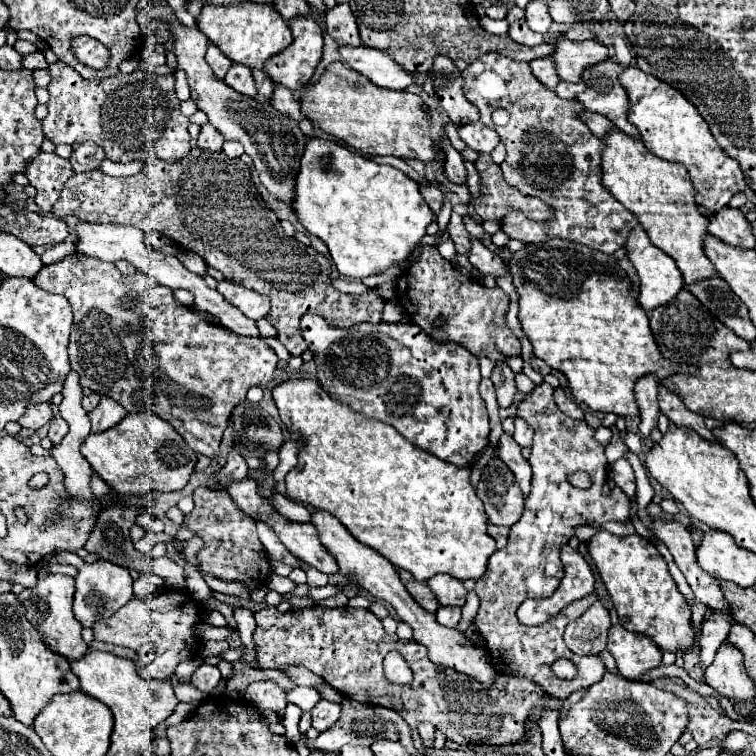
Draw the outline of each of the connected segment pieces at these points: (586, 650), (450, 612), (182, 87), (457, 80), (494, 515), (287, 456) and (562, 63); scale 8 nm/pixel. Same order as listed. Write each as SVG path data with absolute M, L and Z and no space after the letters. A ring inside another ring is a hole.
M594 603L586 615L566 627L564 643L576 655L598 655L606 647L610 627L612 623L608 611L602 607L602 603Z
M440 607L434 613L434 617L444 627L456 627L458 621L460 621L460 609L458 607Z
M177 70L174 74L176 83L175 91L180 101L186 101L190 99L190 89L187 83L186 74L183 70Z
M436 55L434 65L426 73L426 81L422 85L422 89L444 107L456 125L466 125L480 119L478 109L466 99L462 91L462 81L462 71L454 65L454 61L446 55Z
M492 457L482 469L476 493L484 501L488 521L494 525L512 527L512 523L516 523L524 511L524 497L516 485L514 473L498 457Z
M290 439L290 441L286 441L286 443L282 445L280 465L278 465L276 471L274 471L274 479L276 479L276 481L282 481L282 479L286 477L286 473L296 467L296 463L298 463L298 453L300 453L302 447L304 447L304 441L300 441L300 439Z
M558 37L552 59L556 61L558 75L564 81L580 83L584 69L610 59L610 49L598 39L568 41L568 39Z

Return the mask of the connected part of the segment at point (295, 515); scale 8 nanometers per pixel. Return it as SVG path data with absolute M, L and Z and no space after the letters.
M274 491L274 493L272 493L270 501L272 501L272 505L274 505L274 507L276 507L276 509L286 517L286 519L308 523L310 511L306 509L306 505L304 505L304 503L298 503L298 501L294 501L294 499L288 499L288 497L280 495L278 491Z

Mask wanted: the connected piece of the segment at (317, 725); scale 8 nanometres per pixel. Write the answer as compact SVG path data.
M322 699L320 703L314 705L314 709L310 713L312 713L312 727L322 733L340 719L340 705Z

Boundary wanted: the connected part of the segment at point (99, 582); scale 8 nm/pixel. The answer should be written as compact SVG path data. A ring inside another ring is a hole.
M58 551L45 557L52 563L74 565L78 569L76 573L76 595L74 595L74 615L82 623L82 627L92 627L94 621L100 617L110 617L114 615L124 603L130 601L132 597L132 577L126 567L120 567L110 561L96 561L96 563L86 563L80 559L76 553Z

